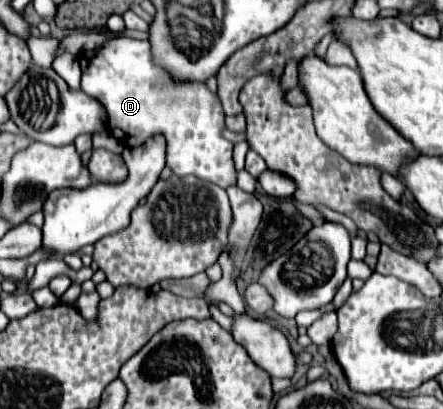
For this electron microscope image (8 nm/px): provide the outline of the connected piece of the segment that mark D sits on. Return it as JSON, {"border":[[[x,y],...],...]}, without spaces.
{"border":[[[118,37],[106,41],[102,47],[96,49],[94,57],[86,61],[82,67],[82,91],[98,99],[106,113],[108,113],[108,129],[110,133],[124,143],[126,147],[138,147],[148,137],[162,133],[168,143],[166,165],[180,177],[196,175],[220,187],[230,187],[236,183],[236,169],[232,165],[232,143],[222,137],[224,125],[224,111],[220,99],[206,89],[204,83],[176,83],[166,75],[164,69],[156,67],[150,57],[150,43],[138,41],[130,37]]]}

